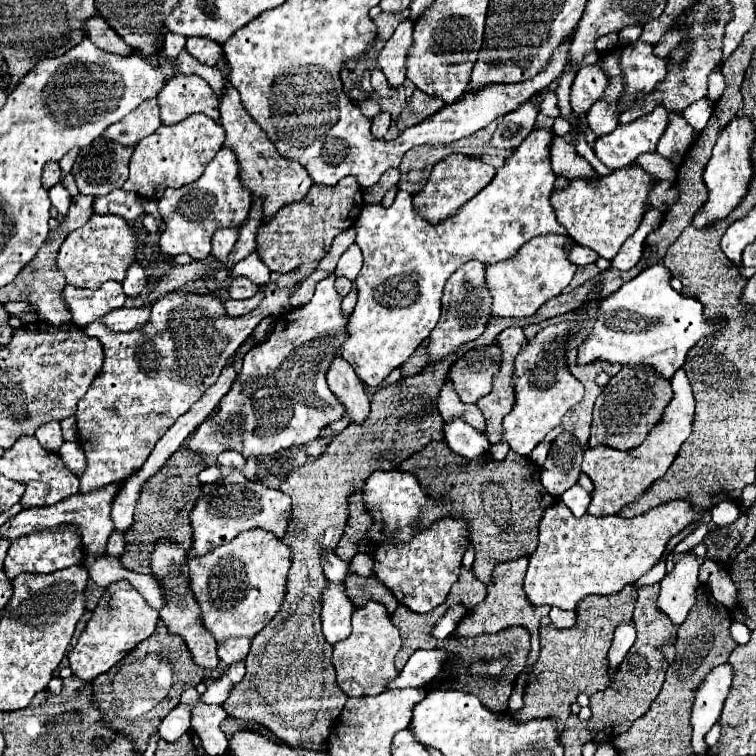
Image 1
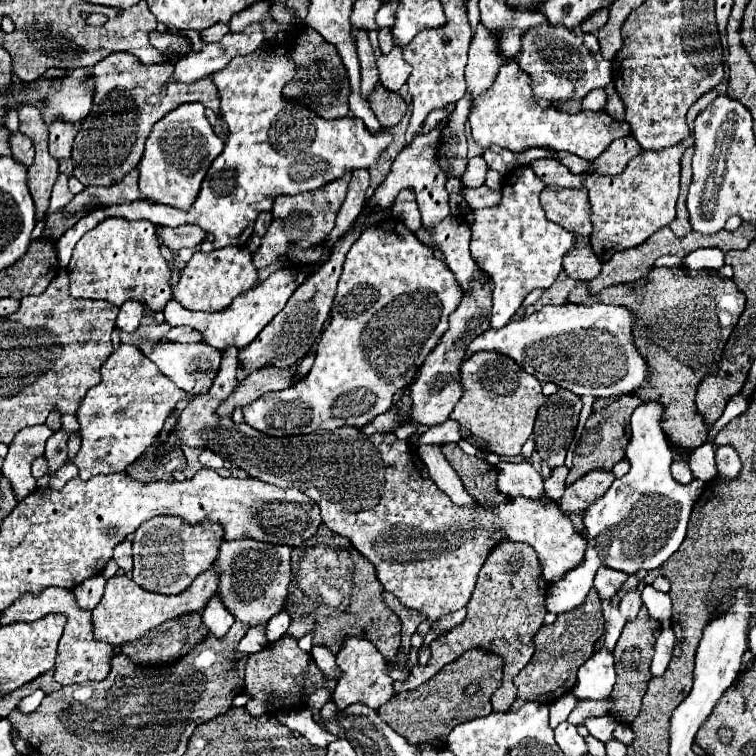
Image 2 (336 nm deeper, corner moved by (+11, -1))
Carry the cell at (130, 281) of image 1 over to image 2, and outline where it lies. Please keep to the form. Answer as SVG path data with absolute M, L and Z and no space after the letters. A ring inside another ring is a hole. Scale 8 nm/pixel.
M124 303L124 307L120 307L120 313L118 313L118 319L116 319L116 327L120 331L126 331L126 333L134 333L140 325L144 317L144 307L142 303Z

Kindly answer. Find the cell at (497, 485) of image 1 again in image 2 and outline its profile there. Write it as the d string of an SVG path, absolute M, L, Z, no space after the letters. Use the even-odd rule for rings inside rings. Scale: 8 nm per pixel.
M456 443L444 445L442 453L462 479L468 495L474 497L476 503L492 507L510 499L506 495L500 495L500 491L496 491L496 467L462 453Z

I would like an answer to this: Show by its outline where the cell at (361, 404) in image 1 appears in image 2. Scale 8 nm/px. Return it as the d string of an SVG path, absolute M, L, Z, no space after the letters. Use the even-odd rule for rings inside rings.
M266 367L264 371L256 371L248 377L244 377L236 385L232 395L220 403L220 409L216 413L220 417L232 415L236 407L246 407L246 405L254 403L256 399L260 399L264 393L280 391L280 389L292 387L292 385L294 385L294 367L290 367L288 371L276 371L276 367Z

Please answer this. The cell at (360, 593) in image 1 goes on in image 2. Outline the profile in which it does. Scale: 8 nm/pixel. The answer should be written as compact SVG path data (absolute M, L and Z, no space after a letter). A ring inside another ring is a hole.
M322 527L314 539L294 547L290 589L292 593L286 597L284 611L292 621L286 635L292 639L302 639L304 635L314 633L312 645L324 645L334 655L338 655L342 641L354 635L372 641L384 655L386 663L398 661L400 619L382 601L384 587L376 577L374 565L364 555L360 555L346 537L340 537ZM298 591L302 591L306 601L298 601Z

